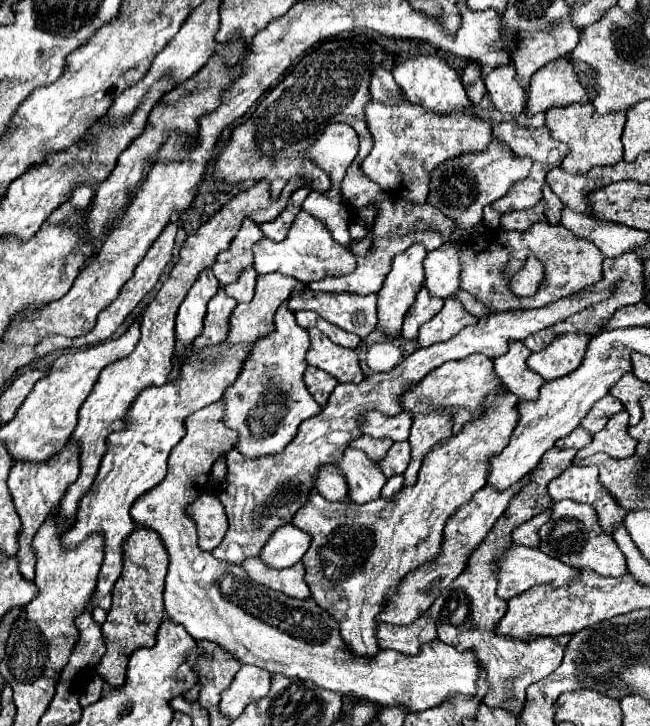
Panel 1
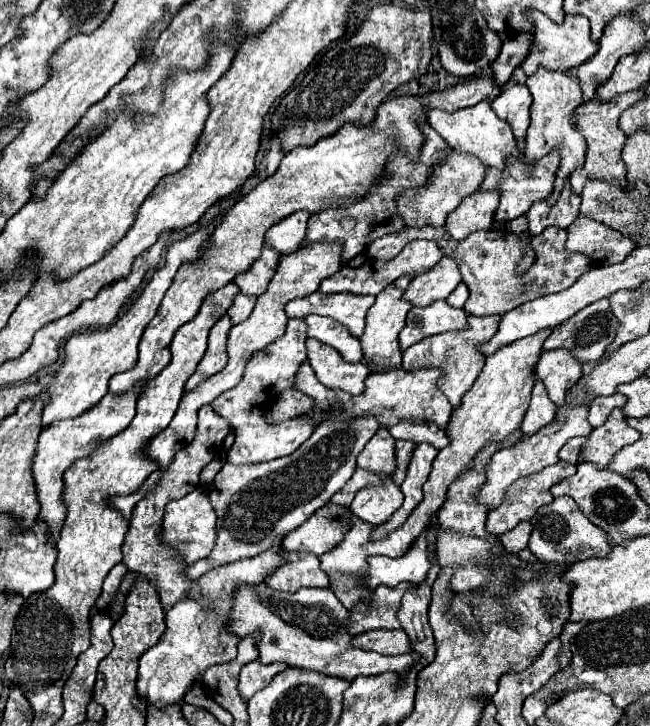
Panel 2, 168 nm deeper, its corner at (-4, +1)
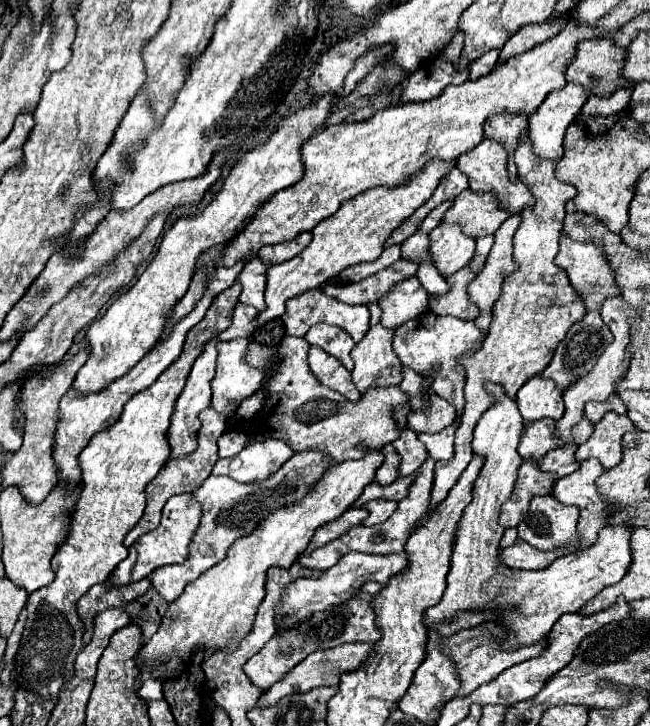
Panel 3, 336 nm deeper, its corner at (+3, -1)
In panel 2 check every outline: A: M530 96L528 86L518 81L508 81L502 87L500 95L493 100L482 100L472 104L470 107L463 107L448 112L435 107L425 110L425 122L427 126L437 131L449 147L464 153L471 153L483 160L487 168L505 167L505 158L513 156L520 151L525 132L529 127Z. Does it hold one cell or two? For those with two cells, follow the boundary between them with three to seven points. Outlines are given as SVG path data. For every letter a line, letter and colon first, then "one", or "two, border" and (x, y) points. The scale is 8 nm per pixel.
A: two, border (490, 101), (491, 108), (507, 124), (518, 142)

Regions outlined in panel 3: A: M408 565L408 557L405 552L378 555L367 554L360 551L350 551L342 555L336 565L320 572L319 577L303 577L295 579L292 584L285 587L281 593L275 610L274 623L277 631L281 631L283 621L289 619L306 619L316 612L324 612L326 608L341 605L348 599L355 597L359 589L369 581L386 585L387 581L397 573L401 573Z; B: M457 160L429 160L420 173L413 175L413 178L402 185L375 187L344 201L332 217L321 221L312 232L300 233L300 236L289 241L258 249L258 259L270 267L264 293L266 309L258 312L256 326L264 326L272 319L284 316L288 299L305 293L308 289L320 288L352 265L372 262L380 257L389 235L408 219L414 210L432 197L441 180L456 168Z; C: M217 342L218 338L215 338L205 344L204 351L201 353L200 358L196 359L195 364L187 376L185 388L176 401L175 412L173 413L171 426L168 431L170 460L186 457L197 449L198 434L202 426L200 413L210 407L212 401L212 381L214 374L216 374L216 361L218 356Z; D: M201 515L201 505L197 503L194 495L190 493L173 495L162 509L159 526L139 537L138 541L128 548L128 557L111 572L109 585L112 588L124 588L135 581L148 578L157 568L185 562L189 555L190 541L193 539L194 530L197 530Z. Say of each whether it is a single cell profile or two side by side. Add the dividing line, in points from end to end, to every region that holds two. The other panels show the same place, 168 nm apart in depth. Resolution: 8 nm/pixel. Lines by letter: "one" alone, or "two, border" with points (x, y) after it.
A: one
B: two, border (312, 232), (308, 244), (297, 254), (270, 266)
C: one
D: one

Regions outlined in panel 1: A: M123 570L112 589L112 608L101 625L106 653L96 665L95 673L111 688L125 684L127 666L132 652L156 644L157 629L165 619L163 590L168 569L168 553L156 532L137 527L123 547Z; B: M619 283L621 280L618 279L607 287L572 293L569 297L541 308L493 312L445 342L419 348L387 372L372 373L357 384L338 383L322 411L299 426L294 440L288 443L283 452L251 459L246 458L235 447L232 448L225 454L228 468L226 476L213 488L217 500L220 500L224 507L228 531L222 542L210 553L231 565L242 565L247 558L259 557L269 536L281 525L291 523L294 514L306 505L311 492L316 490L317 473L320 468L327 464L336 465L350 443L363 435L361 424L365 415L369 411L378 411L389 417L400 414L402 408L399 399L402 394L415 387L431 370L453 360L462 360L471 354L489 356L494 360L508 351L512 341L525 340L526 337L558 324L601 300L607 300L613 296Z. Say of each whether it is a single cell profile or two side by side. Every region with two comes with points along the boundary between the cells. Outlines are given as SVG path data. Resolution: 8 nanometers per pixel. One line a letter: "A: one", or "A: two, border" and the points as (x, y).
A: one
B: one

